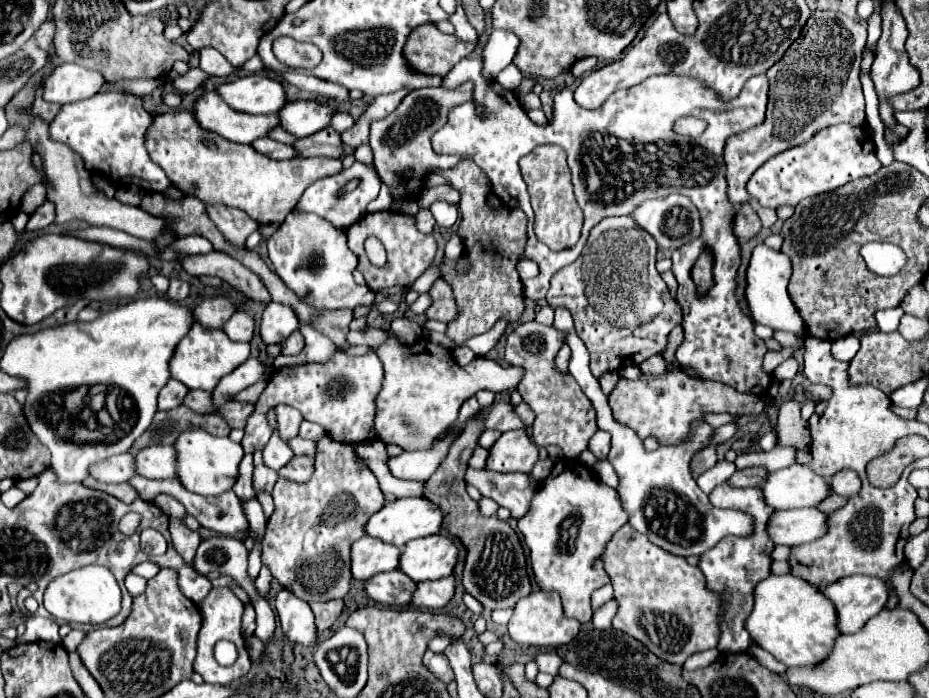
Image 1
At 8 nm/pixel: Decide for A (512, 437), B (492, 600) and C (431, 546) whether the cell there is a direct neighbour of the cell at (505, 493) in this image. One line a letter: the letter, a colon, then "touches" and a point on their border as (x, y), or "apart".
A: touches (505, 472)
B: touches (464, 476)
C: apart

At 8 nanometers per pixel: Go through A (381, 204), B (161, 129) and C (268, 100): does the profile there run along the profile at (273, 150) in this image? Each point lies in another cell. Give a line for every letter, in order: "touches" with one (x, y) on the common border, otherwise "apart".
A: apart
B: touches (270, 157)
C: apart

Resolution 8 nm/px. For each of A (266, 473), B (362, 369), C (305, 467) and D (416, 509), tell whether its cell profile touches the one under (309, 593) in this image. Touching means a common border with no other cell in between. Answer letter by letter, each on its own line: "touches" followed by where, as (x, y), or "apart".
A: touches (274, 485)
B: touches (338, 439)
C: touches (301, 482)
D: touches (369, 517)

